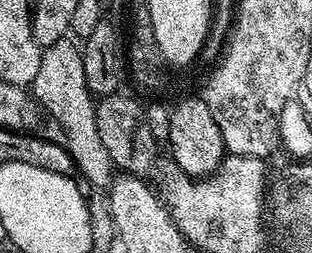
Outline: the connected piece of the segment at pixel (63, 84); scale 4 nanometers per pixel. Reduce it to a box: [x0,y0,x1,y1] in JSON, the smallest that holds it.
[30,36,114,188]

